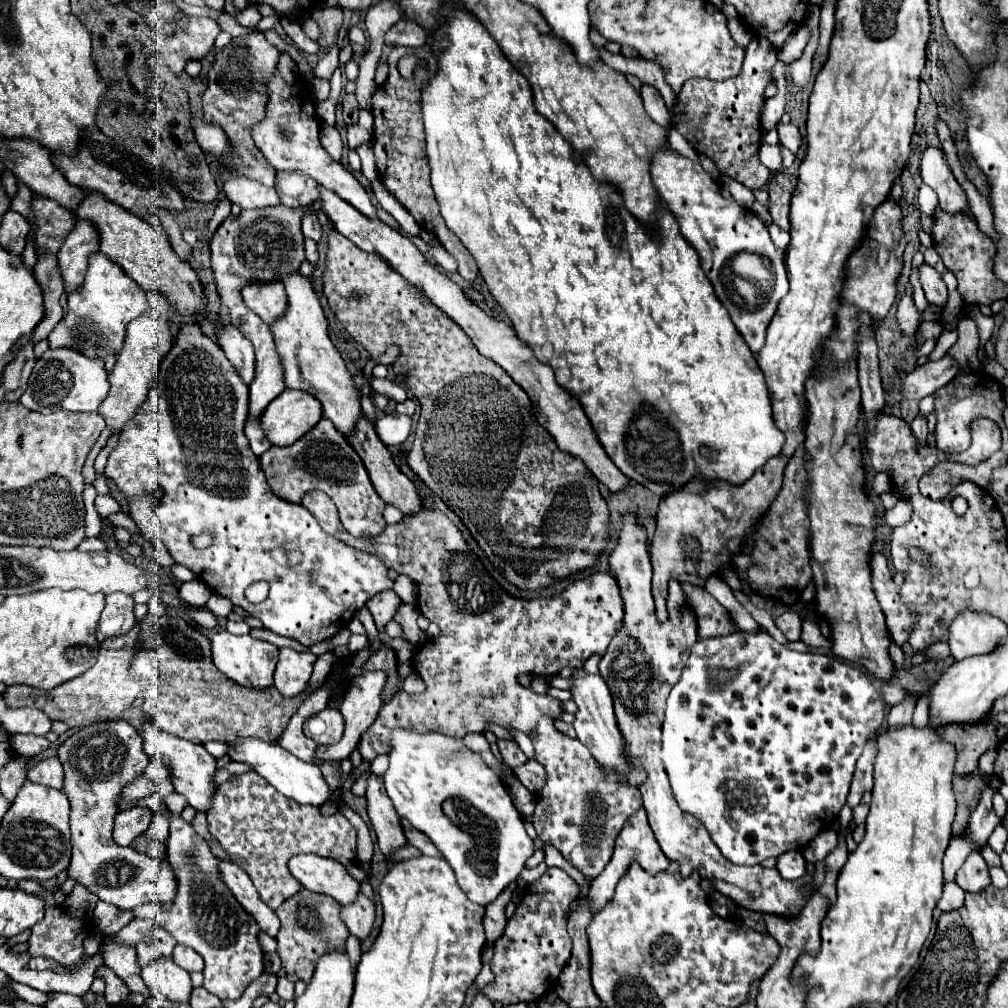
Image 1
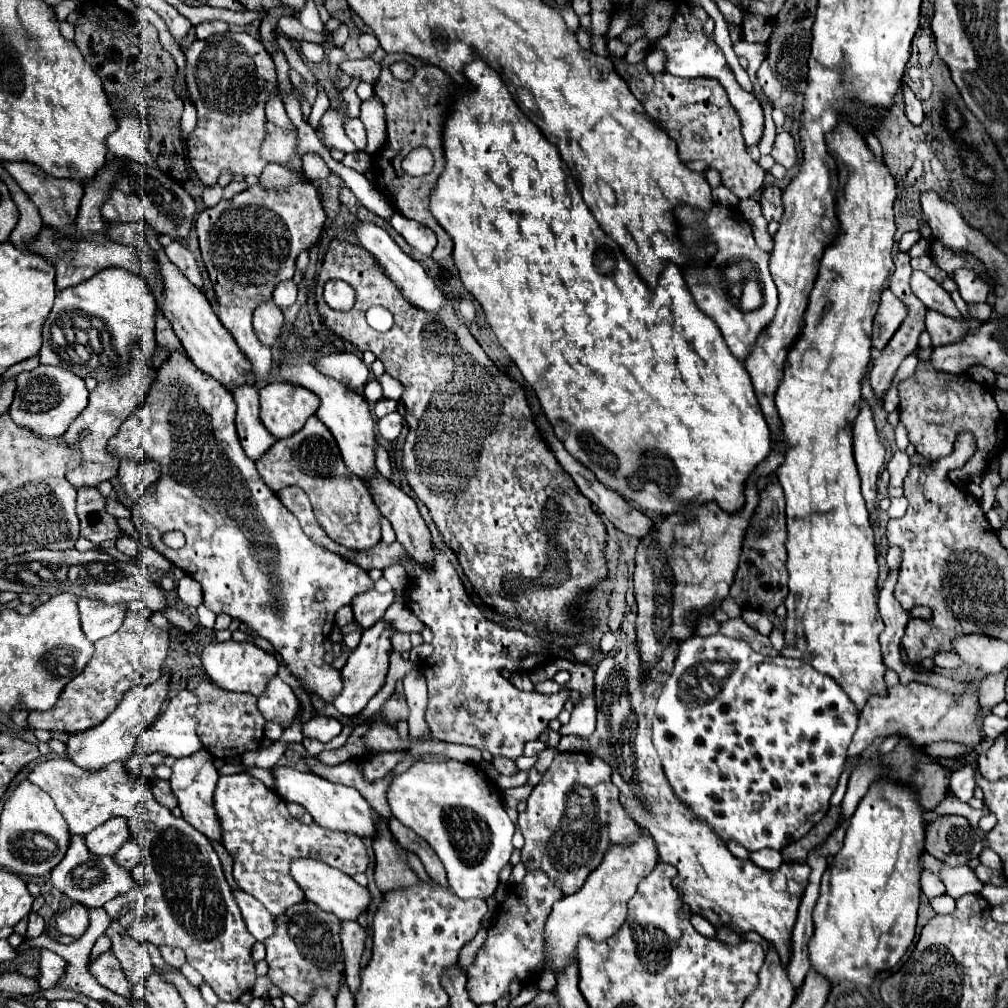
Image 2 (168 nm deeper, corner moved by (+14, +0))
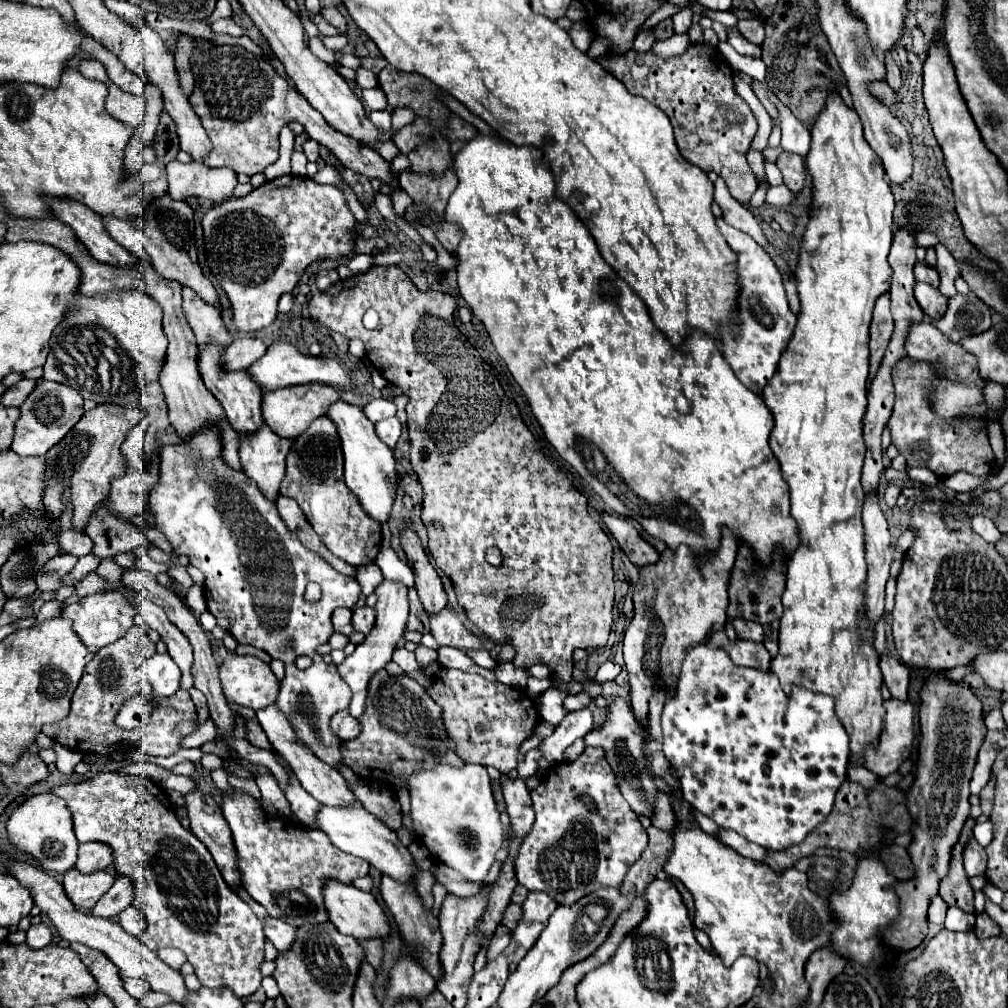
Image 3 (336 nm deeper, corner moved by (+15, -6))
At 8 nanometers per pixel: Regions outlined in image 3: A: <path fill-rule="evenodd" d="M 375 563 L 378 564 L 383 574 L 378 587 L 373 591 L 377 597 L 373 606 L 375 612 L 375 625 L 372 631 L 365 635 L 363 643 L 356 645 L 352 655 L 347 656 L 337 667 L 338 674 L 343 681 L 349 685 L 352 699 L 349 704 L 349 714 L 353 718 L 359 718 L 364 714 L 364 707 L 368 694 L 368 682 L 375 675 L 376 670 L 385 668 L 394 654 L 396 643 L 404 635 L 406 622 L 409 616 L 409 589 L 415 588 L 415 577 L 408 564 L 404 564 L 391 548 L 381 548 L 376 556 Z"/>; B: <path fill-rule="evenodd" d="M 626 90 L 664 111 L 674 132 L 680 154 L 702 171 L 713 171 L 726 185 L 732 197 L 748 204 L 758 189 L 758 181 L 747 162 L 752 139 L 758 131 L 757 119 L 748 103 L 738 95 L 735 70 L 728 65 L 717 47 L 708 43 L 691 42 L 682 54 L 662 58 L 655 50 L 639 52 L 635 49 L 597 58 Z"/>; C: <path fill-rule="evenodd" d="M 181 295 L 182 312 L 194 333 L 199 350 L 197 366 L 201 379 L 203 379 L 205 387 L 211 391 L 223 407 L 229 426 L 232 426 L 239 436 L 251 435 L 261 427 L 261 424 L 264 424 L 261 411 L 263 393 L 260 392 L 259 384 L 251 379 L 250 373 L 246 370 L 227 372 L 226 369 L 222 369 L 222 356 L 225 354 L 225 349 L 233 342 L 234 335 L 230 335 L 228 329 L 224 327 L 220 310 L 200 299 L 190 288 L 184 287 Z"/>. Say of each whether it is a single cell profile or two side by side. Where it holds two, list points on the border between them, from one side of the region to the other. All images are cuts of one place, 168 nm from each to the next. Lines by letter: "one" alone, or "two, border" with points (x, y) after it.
A: two, border (383, 578), (400, 580), (409, 588)
B: one
C: two, border (199, 350), (211, 340), (219, 344), (224, 350)

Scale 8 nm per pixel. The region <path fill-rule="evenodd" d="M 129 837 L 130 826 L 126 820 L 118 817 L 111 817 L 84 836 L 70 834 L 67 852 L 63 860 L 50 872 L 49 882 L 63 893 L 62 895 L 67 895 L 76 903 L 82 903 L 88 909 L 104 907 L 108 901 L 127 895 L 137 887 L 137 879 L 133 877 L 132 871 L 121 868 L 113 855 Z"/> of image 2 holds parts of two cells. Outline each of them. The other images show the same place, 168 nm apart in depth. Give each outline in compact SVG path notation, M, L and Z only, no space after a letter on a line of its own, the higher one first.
M111 817L84 835L89 852L96 856L113 856L130 837L130 826L126 820Z
M70 834L67 852L63 860L50 872L49 882L72 901L82 903L88 909L94 909L104 907L108 901L133 891L138 882L131 872L121 868L113 856L96 856L89 852L84 836Z

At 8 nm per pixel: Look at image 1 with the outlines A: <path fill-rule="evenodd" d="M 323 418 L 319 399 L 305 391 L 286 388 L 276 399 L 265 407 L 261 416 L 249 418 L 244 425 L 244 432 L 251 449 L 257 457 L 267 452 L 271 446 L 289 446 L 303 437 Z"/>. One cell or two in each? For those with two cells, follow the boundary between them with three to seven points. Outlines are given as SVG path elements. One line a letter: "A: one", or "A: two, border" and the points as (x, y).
A: two, border (260, 416), (260, 427), (272, 445)

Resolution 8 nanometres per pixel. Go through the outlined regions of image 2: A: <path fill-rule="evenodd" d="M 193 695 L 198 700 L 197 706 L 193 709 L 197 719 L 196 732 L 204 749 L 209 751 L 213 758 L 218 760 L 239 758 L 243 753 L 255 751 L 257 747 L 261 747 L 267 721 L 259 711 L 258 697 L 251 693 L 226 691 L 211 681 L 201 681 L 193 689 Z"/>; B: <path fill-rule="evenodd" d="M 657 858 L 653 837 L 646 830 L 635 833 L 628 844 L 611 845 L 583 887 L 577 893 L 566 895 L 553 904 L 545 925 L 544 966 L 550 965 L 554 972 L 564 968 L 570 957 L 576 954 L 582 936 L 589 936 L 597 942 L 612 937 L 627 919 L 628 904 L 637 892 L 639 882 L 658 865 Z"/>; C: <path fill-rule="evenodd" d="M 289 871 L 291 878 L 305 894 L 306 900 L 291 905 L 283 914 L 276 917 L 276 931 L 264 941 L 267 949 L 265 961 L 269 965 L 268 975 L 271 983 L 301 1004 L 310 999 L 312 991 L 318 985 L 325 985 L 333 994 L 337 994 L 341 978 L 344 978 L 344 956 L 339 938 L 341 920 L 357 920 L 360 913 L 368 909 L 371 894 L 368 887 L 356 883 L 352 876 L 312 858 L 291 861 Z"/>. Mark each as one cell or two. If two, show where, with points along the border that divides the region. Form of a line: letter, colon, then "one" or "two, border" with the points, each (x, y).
A: one
B: one
C: two, border (306, 900), (314, 902), (324, 910), (332, 912), (340, 920)

